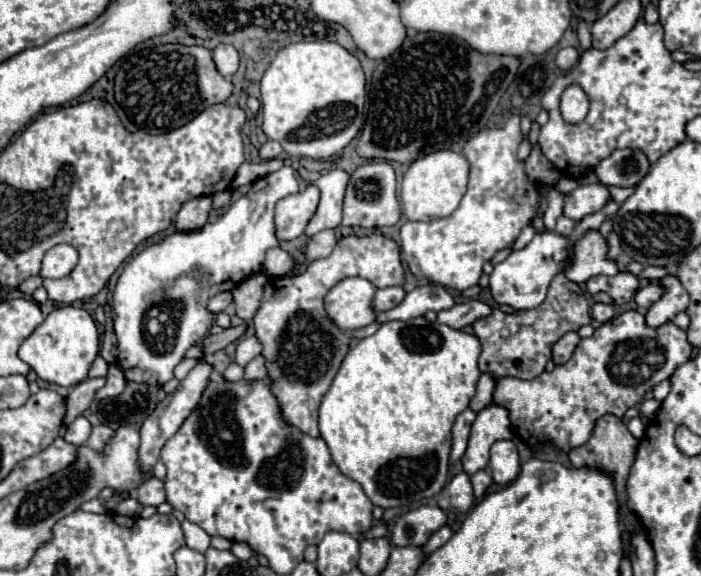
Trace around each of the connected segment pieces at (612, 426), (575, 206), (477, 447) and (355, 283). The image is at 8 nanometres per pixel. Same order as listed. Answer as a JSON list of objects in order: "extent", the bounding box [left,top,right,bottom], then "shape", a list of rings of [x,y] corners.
[{"extent":[569,415,639,501],"shape":[[[603,415],[597,423],[595,423],[595,429],[589,437],[589,441],[581,447],[573,447],[569,451],[569,459],[575,467],[599,467],[607,473],[611,473],[615,477],[615,485],[617,485],[617,495],[619,495],[619,501],[625,501],[627,495],[625,495],[625,481],[627,481],[627,475],[629,475],[629,469],[631,469],[631,463],[635,461],[635,451],[637,451],[637,445],[639,441],[627,431],[625,423],[615,417],[615,415]]]},{"extent":[563,185,609,221],"shape":[[[579,185],[565,197],[563,215],[573,221],[581,221],[583,217],[597,213],[609,201],[609,191],[605,185]]]},{"extent":[461,405,513,475],"shape":[[[489,405],[477,413],[477,419],[471,427],[471,437],[465,455],[461,457],[463,469],[467,475],[481,471],[489,463],[489,449],[499,439],[513,439],[513,429],[509,427],[507,411],[499,405]]]},{"extent":[325,277,375,329],"shape":[[[347,277],[325,295],[325,313],[339,329],[361,329],[375,321],[371,299],[375,287],[363,277]]]}]

